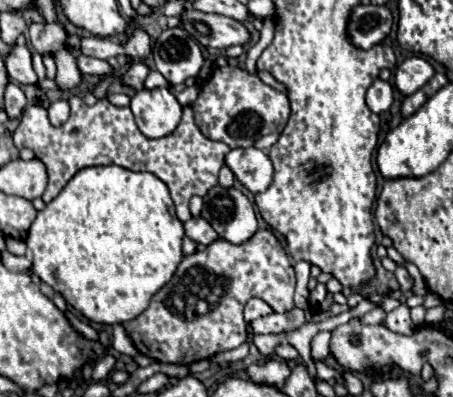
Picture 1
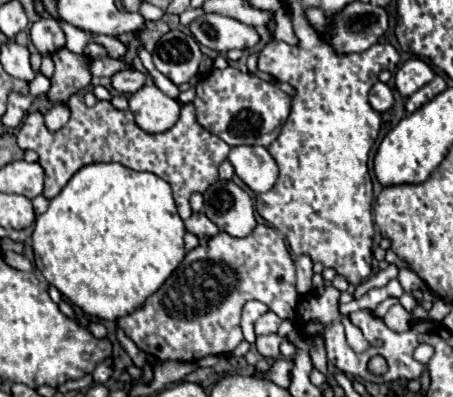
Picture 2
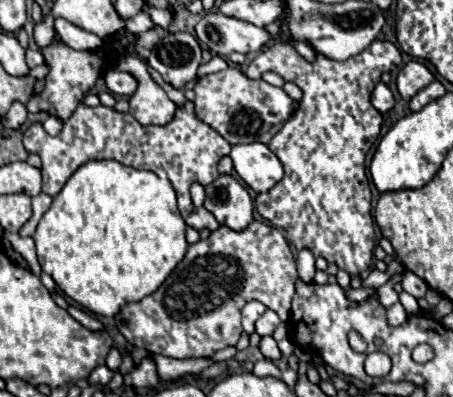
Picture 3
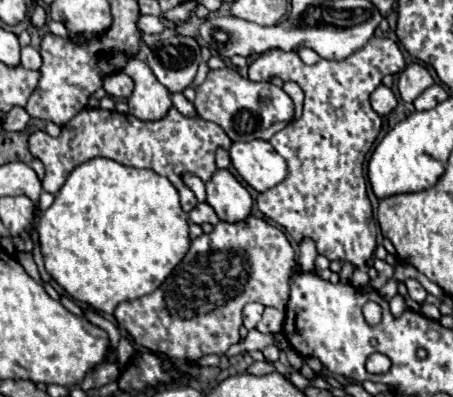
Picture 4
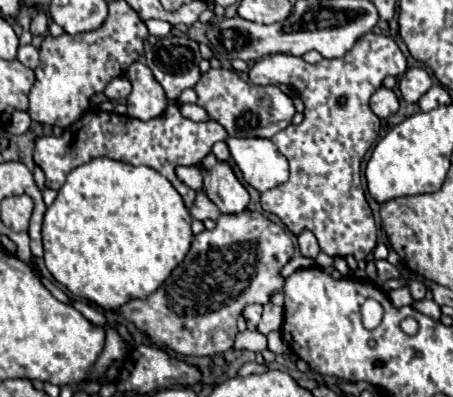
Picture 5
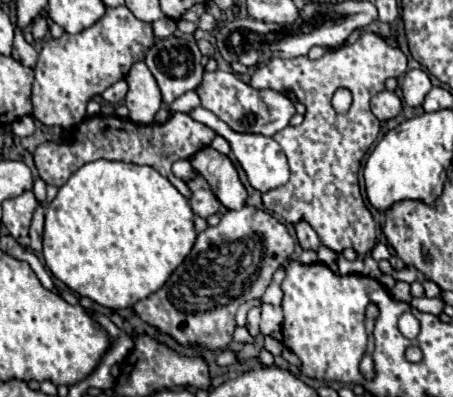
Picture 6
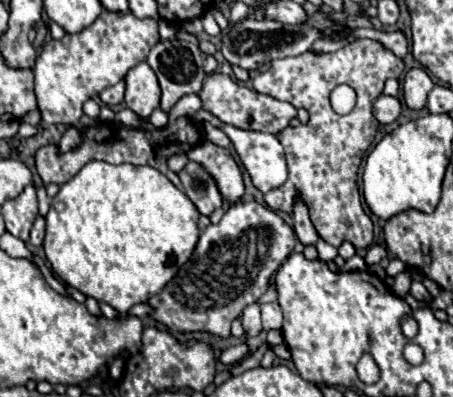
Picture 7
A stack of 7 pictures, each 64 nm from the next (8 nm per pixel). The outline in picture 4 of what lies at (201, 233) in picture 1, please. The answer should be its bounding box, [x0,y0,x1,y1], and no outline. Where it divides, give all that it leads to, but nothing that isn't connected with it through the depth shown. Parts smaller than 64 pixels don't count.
[188,202,218,224]

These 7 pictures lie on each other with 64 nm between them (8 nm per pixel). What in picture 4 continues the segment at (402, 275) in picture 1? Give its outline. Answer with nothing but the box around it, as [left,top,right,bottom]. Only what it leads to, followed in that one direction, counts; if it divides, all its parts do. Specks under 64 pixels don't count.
[406,280,426,302]

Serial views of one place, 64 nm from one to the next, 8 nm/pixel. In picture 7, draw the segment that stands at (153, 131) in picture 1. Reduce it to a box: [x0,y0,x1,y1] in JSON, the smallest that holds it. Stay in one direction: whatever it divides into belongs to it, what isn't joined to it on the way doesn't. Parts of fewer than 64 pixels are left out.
[126,62,160,118]

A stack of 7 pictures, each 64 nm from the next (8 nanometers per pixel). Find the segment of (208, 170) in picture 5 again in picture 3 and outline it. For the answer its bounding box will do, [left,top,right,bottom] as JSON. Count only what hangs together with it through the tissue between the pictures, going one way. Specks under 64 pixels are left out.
[204,174,254,230]

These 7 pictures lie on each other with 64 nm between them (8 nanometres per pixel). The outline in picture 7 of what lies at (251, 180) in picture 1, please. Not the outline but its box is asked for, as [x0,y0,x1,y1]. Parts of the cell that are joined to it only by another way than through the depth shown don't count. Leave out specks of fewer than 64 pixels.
[194,110,288,192]

